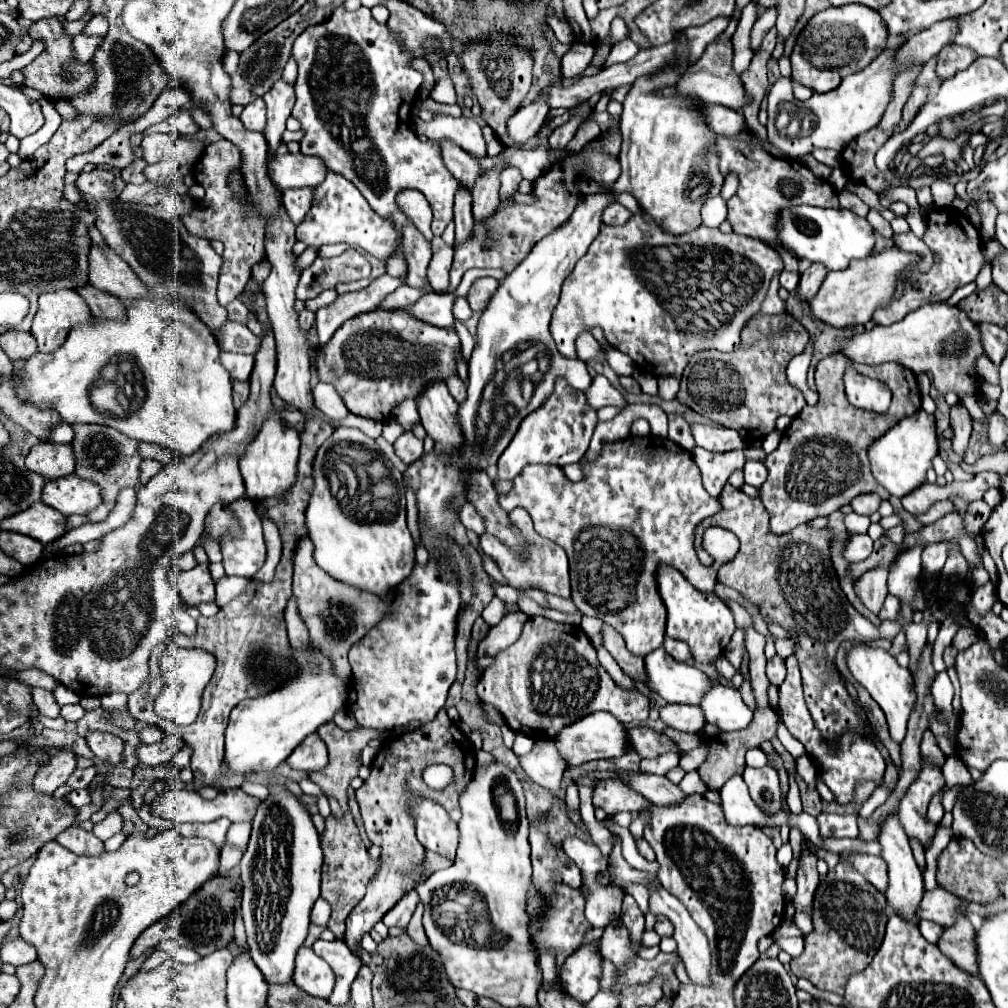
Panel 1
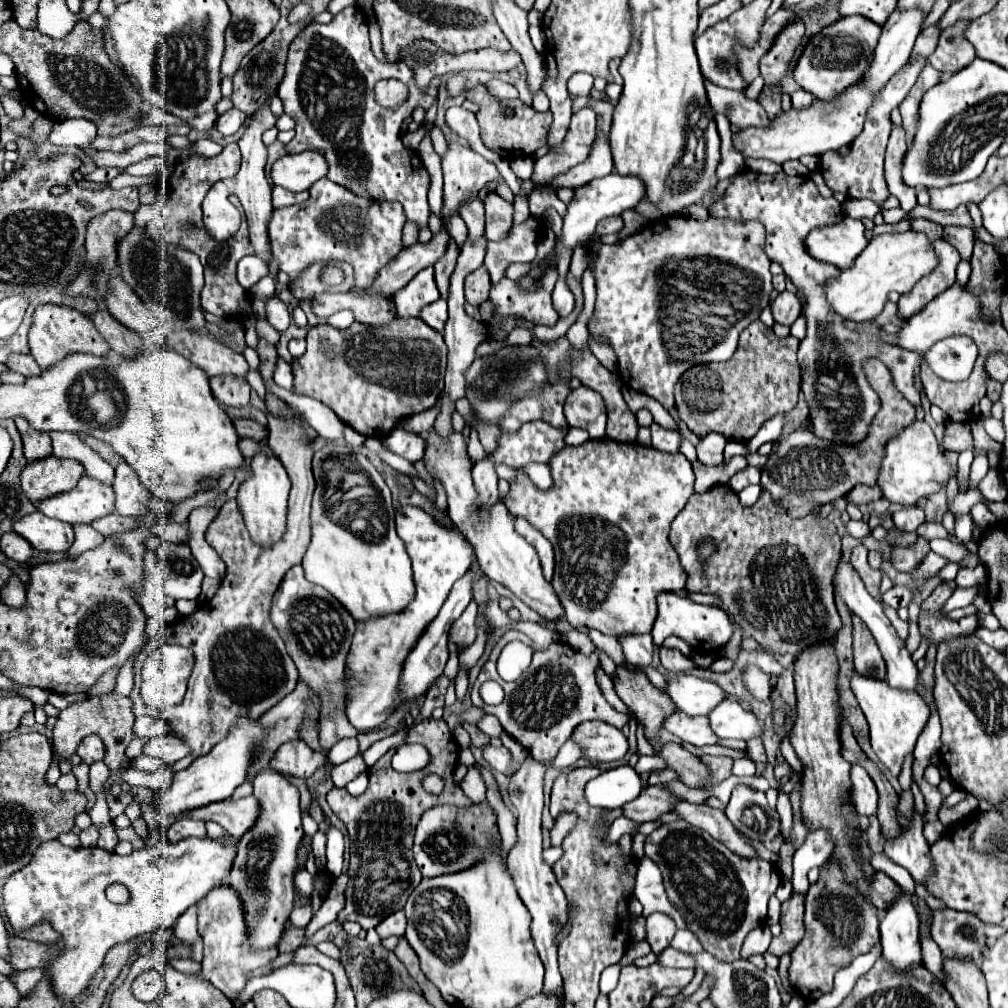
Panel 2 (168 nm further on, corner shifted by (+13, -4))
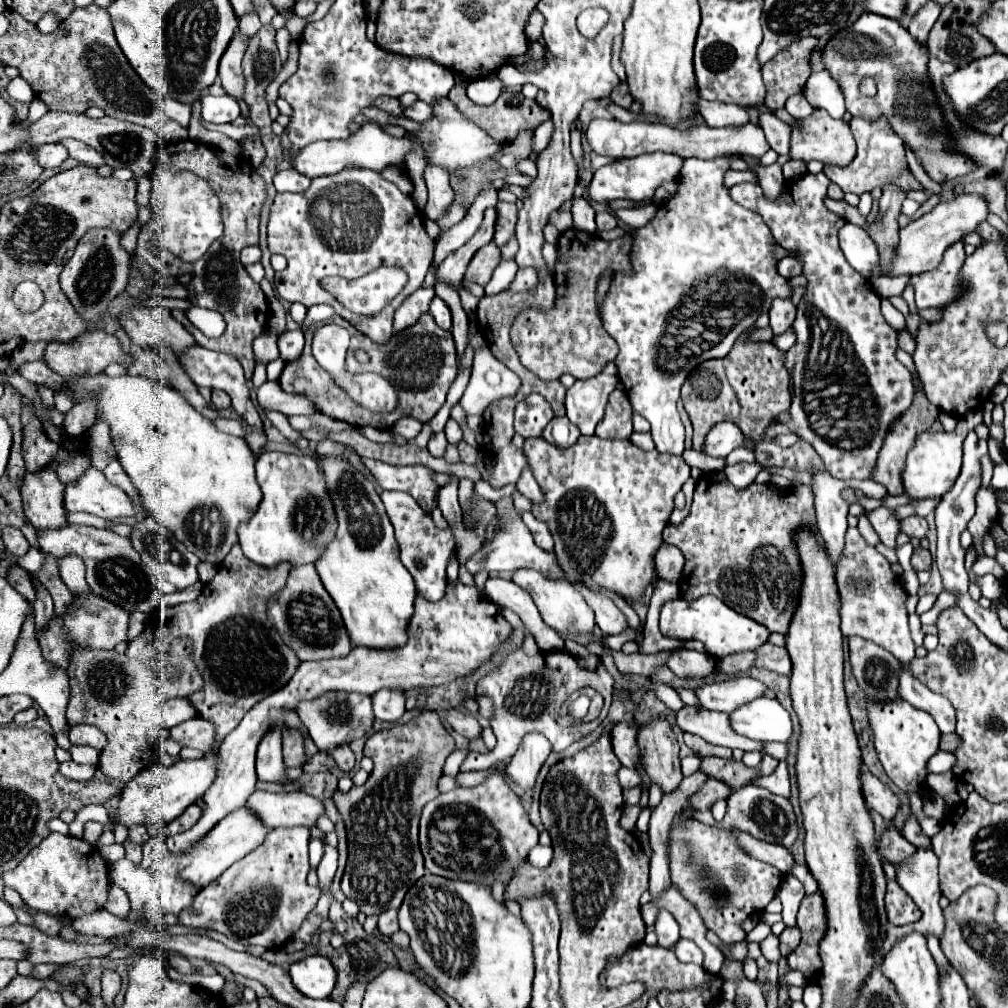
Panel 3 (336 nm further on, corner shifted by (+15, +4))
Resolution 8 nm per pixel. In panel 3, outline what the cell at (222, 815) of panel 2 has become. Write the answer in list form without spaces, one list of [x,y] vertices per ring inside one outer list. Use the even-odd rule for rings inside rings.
[[[255,790],[245,804],[253,810],[267,826],[317,826],[317,820],[325,814],[321,800],[305,792],[275,794],[265,790]]]

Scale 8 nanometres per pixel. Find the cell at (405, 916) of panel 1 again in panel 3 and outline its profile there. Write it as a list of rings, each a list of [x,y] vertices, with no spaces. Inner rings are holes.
[[[385,910],[385,912],[379,916],[379,930],[381,930],[385,936],[393,936],[393,934],[399,930],[397,910]]]

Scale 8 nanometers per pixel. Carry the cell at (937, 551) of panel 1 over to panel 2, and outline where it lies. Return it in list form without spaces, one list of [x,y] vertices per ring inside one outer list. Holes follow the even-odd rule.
[[[943,538],[943,540],[931,540],[931,550],[937,554],[945,554],[945,558],[951,562],[959,562],[965,556],[967,548],[961,542]]]

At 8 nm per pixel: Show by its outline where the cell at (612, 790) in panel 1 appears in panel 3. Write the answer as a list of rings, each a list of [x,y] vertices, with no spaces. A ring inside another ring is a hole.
[[[709,778],[701,786],[701,790],[689,798],[689,806],[693,806],[695,810],[709,810],[717,800],[727,800],[729,794],[733,794],[733,790],[725,786],[725,782],[717,782]]]

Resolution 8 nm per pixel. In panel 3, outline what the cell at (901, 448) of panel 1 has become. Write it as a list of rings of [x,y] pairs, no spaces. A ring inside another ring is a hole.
[[[971,410],[969,414],[963,414],[955,426],[953,432],[925,432],[917,436],[915,448],[907,454],[907,466],[903,472],[903,484],[905,492],[913,498],[941,498],[953,488],[953,482],[957,480],[957,474],[961,472],[961,446],[969,430],[973,430],[977,424],[983,422],[981,410]]]

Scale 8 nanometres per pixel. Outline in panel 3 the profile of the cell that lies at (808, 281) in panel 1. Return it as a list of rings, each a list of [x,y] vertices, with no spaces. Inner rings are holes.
[[[775,298],[773,306],[769,310],[769,318],[771,318],[771,330],[775,336],[787,332],[795,320],[795,306],[791,300],[781,300]]]

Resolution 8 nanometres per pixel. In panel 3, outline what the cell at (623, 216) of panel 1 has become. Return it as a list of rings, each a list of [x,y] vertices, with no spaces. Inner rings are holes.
[[[611,212],[597,214],[597,230],[613,230],[617,226],[617,218]]]

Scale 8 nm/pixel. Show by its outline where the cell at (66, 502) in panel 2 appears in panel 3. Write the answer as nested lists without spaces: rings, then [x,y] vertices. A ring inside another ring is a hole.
[[[89,468],[79,480],[67,484],[65,508],[69,512],[95,514],[105,520],[141,514],[141,508],[97,468]]]

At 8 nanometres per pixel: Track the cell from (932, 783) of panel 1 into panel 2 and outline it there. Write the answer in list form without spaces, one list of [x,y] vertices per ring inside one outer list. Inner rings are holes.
[[[913,808],[911,822],[901,828],[897,836],[885,840],[885,854],[921,884],[925,884],[927,874],[931,874],[931,854],[929,842],[923,838],[923,824],[921,814]]]

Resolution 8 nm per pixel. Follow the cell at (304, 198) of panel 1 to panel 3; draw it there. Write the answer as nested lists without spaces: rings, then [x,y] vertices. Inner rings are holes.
[[[283,170],[275,174],[275,188],[277,192],[305,192],[311,184],[311,180],[297,170]]]

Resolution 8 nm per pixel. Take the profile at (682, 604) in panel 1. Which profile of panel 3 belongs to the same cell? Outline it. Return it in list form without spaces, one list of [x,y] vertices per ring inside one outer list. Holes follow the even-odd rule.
[[[701,596],[693,602],[687,602],[683,598],[665,602],[661,608],[661,634],[667,638],[677,638],[677,640],[699,640],[705,646],[705,652],[709,656],[717,656],[717,660],[745,652],[745,650],[755,650],[761,644],[767,642],[769,630],[761,626],[759,622],[735,612],[727,604],[723,604],[717,596]]]

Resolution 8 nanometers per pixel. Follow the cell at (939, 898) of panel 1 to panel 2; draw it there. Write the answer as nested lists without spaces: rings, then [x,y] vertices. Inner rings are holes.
[[[951,908],[933,910],[933,940],[947,958],[973,958],[985,948],[985,934],[981,920],[967,912]]]

